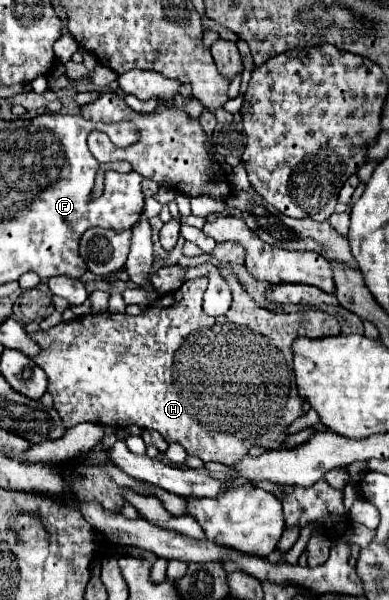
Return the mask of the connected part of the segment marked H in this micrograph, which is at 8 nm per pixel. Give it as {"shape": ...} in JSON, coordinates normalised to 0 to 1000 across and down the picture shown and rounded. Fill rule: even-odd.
{"shape":[[[586,455],[581,465],[591,468],[602,502],[571,528],[540,528],[519,518],[519,488],[530,485],[535,465],[504,462],[478,468],[458,485],[411,492],[406,502],[350,528],[283,518],[226,522],[175,538],[159,535],[123,552],[77,555],[108,578],[108,592],[82,595],[82,602],[123,625],[139,682],[170,712],[216,702],[293,712],[344,705],[360,715],[386,712],[406,718],[427,738],[463,738],[483,758],[576,775],[596,775],[648,745],[730,748],[746,728],[735,715],[781,692],[781,665],[766,655],[751,608],[751,572],[766,562],[828,565],[874,558],[874,542],[864,528],[817,515],[761,522],[679,515],[622,485],[607,458]],[[170,558],[190,558],[175,575]]]}

